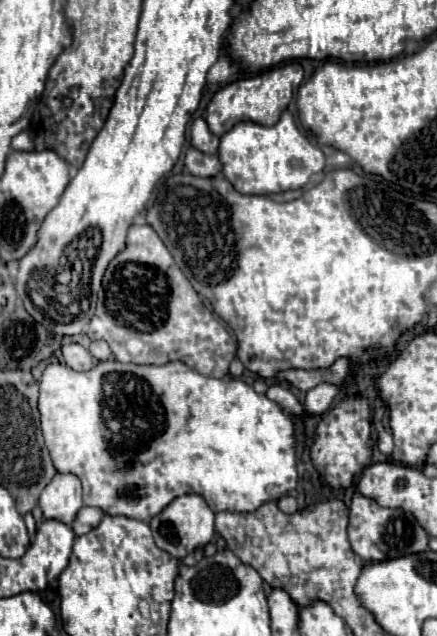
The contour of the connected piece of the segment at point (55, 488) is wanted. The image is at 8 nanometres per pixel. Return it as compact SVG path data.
M56 473L40 493L40 509L46 519L72 523L82 507L80 479L72 473Z

